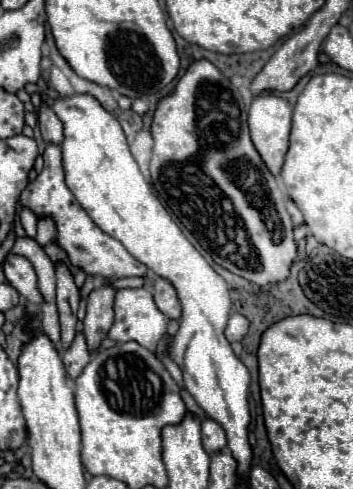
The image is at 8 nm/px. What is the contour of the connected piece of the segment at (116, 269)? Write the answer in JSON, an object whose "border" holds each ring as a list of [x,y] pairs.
{"border":[[[49,144],[43,152],[43,172],[37,174],[33,182],[27,184],[27,188],[21,194],[19,204],[23,208],[29,208],[37,218],[51,218],[57,228],[57,244],[65,250],[71,264],[79,270],[83,270],[87,276],[99,276],[103,280],[111,278],[125,278],[125,276],[145,276],[147,268],[135,260],[125,246],[115,240],[113,236],[105,234],[89,216],[87,212],[77,204],[71,190],[65,186],[65,170],[63,170],[63,158],[61,148],[55,144]]]}

